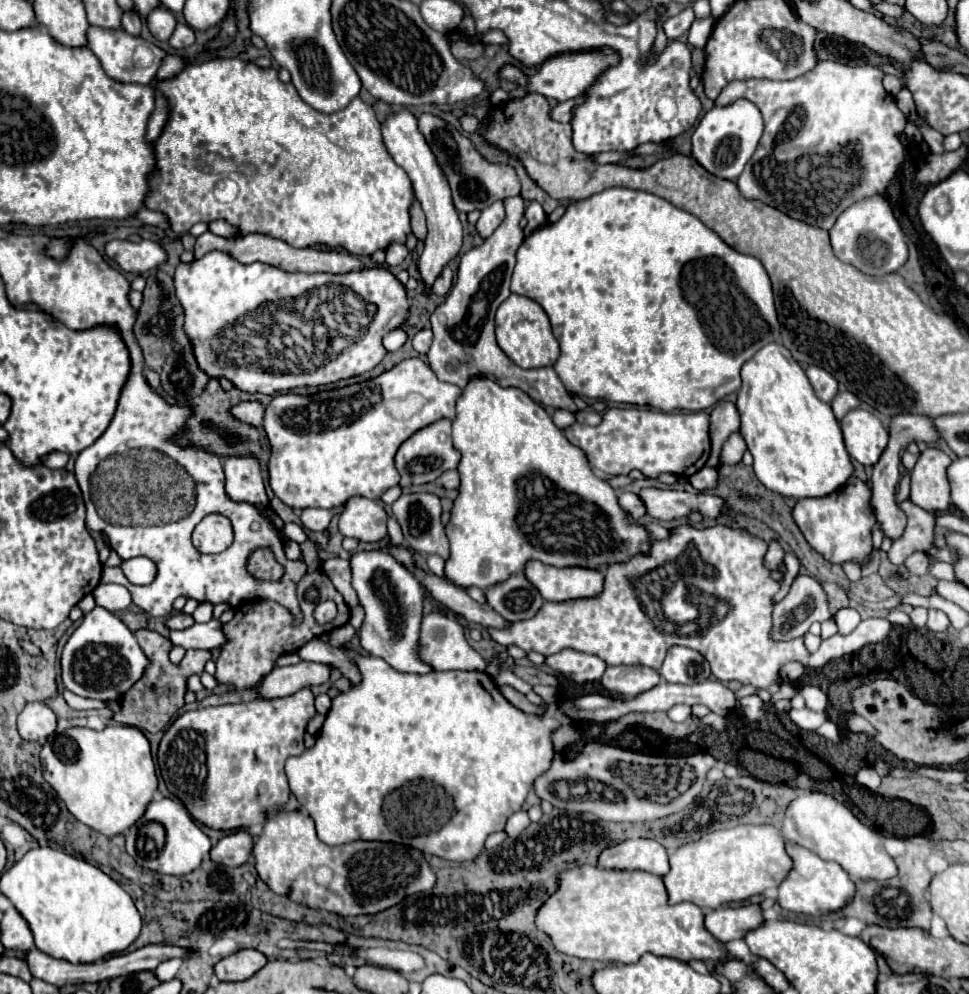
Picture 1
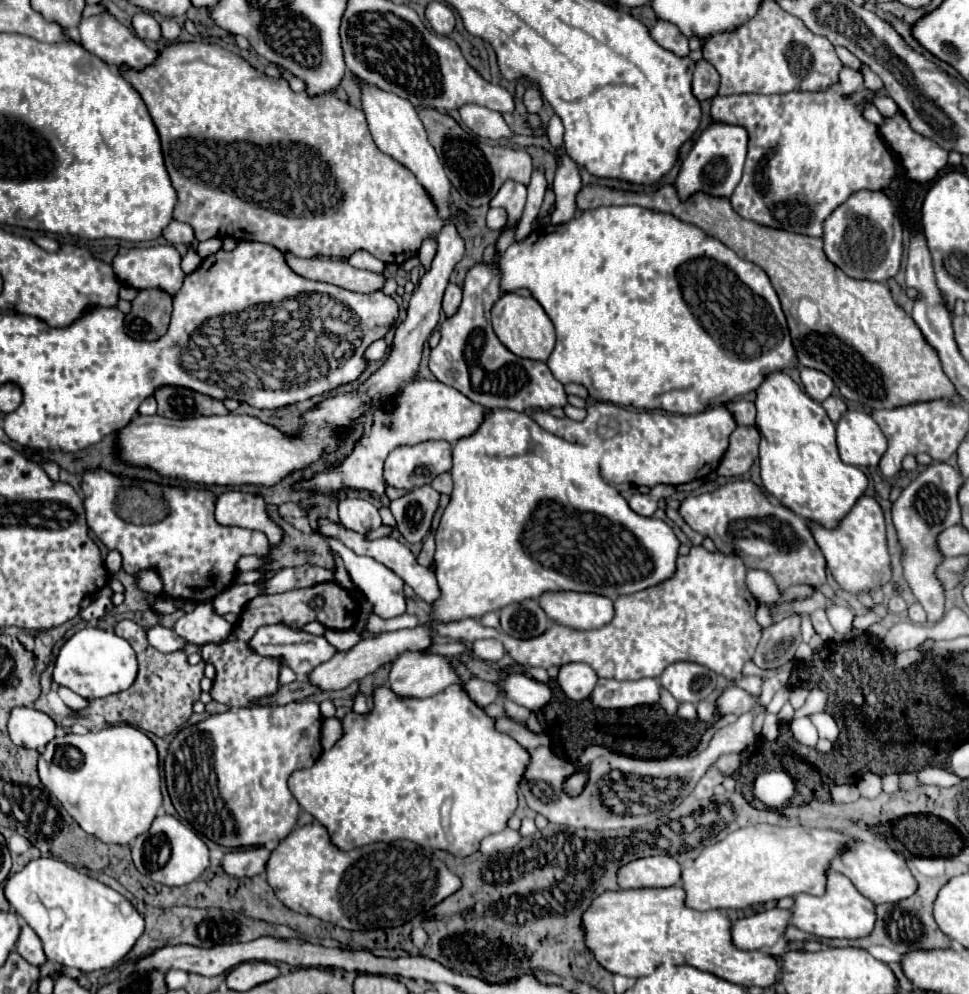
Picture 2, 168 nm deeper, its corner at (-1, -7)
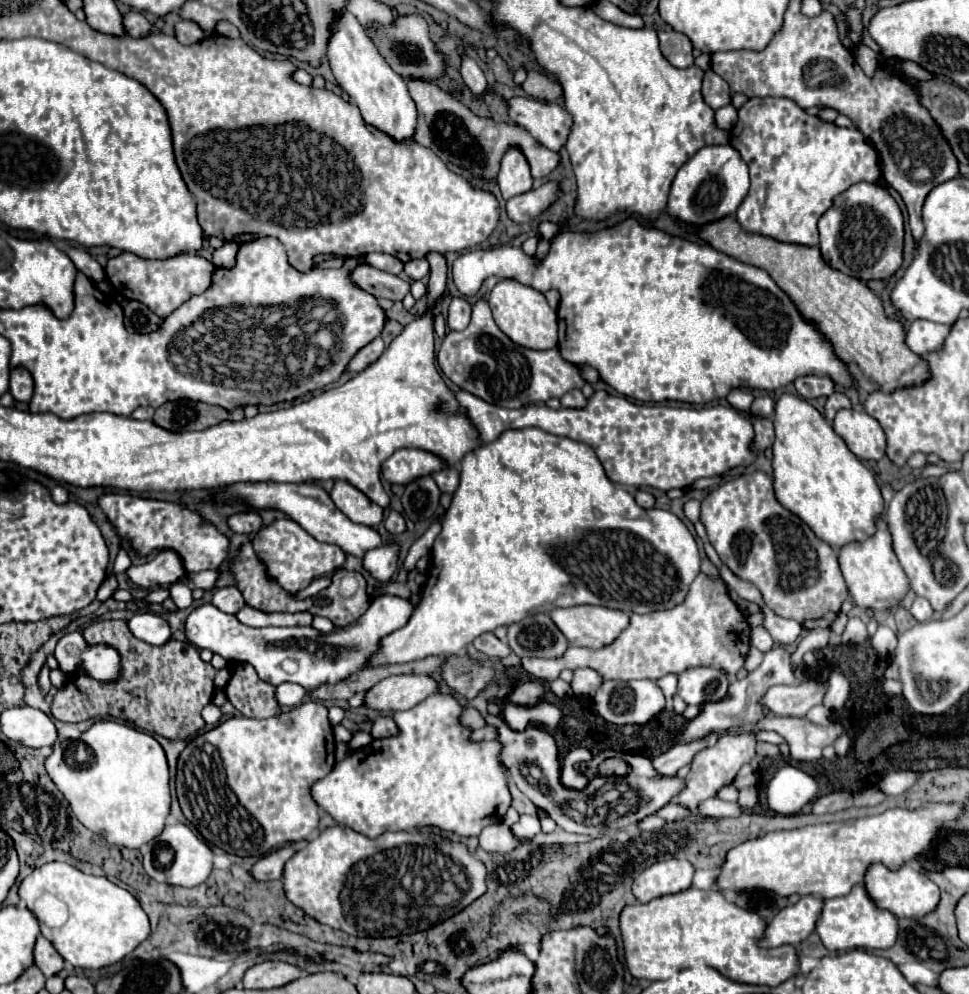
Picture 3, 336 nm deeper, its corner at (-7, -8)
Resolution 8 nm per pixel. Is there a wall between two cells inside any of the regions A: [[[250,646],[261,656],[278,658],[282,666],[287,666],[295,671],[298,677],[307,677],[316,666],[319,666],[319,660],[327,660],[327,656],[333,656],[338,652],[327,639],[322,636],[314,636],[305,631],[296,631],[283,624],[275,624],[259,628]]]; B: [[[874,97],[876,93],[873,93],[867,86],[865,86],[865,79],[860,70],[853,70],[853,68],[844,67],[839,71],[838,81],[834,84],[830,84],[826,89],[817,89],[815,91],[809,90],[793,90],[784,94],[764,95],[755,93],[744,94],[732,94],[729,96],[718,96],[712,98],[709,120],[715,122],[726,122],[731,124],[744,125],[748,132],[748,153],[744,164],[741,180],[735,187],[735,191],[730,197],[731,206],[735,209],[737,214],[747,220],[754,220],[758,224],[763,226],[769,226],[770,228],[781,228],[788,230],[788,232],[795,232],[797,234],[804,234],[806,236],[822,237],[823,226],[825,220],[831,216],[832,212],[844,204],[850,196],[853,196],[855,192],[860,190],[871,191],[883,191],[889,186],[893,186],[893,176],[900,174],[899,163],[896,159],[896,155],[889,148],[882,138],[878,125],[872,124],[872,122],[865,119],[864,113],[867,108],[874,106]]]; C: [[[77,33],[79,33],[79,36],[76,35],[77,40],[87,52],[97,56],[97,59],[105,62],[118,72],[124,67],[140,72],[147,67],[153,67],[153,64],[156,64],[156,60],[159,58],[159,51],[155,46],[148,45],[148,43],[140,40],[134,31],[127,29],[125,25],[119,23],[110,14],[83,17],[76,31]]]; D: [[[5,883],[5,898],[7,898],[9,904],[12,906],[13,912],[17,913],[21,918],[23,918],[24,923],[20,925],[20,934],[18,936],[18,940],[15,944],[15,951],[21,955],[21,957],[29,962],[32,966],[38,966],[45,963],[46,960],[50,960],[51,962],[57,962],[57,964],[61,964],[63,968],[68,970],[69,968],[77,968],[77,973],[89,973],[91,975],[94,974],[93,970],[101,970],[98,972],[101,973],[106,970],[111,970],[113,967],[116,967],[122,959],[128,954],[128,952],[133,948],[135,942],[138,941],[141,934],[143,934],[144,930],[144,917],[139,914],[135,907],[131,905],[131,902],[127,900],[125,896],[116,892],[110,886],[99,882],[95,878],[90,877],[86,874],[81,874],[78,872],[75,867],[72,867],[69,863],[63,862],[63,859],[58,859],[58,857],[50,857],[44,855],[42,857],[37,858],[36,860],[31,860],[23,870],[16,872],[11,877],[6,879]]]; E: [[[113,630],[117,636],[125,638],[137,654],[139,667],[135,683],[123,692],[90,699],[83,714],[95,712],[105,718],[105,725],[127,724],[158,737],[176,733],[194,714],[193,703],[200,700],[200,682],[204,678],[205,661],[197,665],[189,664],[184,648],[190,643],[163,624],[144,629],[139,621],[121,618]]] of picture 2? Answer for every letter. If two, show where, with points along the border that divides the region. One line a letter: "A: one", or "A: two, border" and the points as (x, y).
A: one
B: one
C: one
D: two, border (24, 923), (39, 938), (46, 959)
E: two, border (146, 629), (146, 639), (156, 649), (163, 652), (183, 650)

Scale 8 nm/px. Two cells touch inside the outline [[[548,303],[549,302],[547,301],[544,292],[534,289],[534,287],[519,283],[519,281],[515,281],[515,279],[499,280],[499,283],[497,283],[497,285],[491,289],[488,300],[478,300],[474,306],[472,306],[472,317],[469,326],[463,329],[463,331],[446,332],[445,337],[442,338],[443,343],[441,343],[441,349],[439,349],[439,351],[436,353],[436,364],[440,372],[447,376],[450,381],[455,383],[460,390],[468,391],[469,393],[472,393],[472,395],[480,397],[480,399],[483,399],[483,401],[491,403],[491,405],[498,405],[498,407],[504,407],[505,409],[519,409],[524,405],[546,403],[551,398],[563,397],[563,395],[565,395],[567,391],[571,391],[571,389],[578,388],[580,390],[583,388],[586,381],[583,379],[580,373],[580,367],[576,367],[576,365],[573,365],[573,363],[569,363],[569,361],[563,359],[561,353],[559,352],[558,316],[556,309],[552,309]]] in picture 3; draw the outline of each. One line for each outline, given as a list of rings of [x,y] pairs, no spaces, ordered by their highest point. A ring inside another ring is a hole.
[[[501,279],[491,289],[488,302],[493,320],[495,320],[499,329],[517,345],[535,350],[558,347],[559,324],[557,312],[548,304],[544,292],[519,283],[515,279]]]
[[[481,299],[472,306],[472,317],[463,331],[446,332],[442,338],[441,349],[436,353],[436,364],[441,373],[447,376],[462,391],[468,391],[483,401],[505,409],[519,409],[524,405],[546,403],[551,398],[560,398],[571,389],[583,388],[586,381],[580,373],[580,367],[563,359],[558,347],[535,350],[517,345],[499,329],[493,320],[488,300]]]

